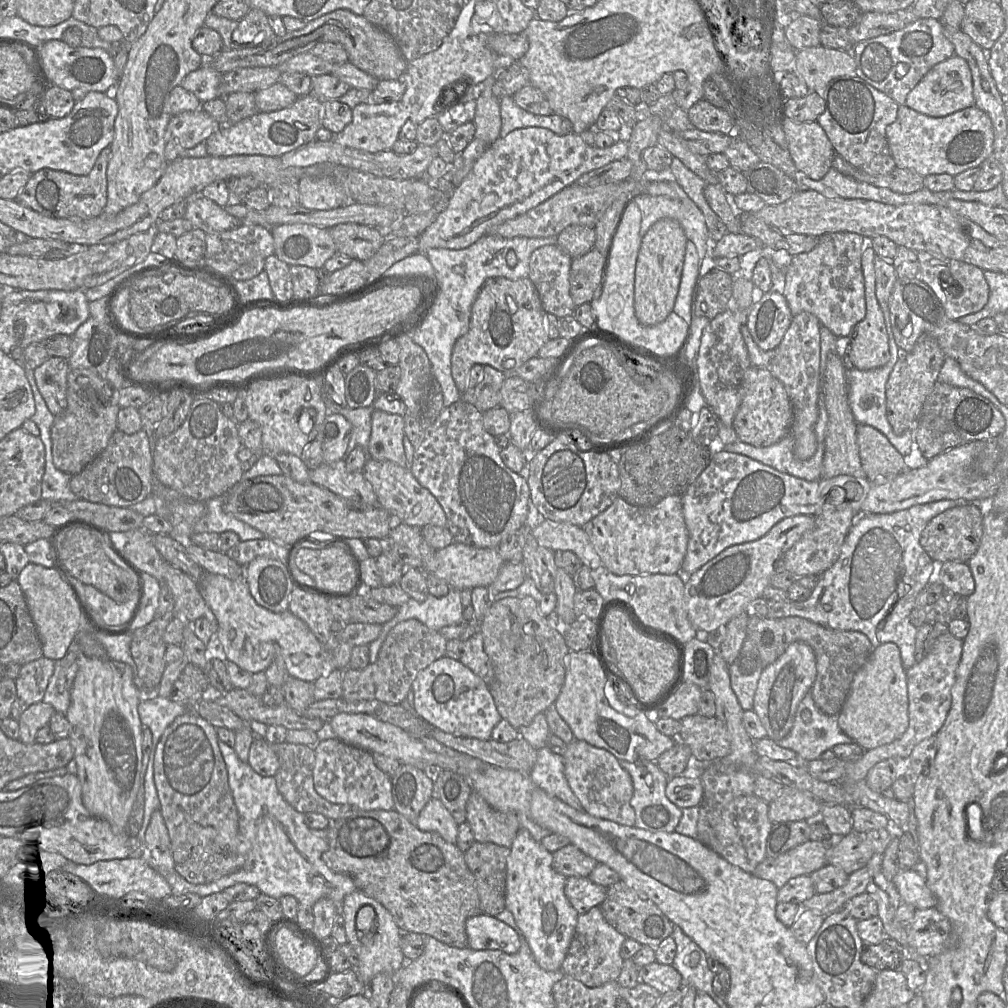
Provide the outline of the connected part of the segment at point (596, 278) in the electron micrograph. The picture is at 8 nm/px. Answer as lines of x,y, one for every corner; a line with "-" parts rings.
593,247
586,254
573,258
570,266
570,295
576,307
590,303
603,279
607,255

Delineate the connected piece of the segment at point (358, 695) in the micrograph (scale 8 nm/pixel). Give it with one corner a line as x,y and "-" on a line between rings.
416,619
399,622
388,632
374,663
359,670
345,669
341,698
348,702
378,700
388,704
401,704
411,690
417,674
445,656
447,641
439,631
429,629

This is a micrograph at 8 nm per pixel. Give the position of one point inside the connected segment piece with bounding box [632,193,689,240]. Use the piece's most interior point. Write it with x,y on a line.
652,208

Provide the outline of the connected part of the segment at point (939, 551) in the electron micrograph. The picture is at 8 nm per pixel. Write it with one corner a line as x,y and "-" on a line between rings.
966,502
935,516
921,533
920,543
934,562
966,562
976,553
983,533
984,506
976,502

